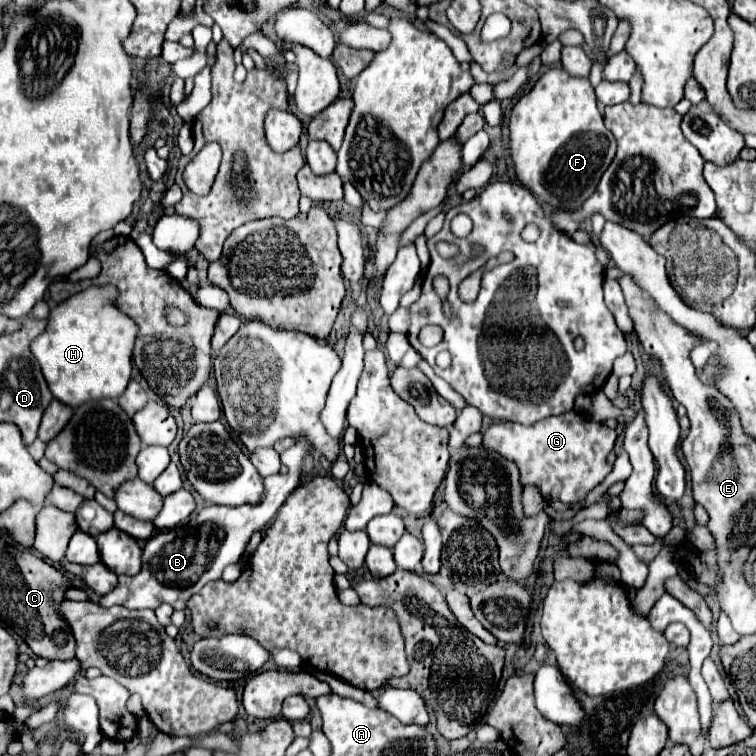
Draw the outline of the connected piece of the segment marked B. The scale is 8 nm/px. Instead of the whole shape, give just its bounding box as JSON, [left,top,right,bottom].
[100,436,314,610]

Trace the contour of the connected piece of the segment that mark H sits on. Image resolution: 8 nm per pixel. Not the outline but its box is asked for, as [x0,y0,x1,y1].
[32,288,136,406]

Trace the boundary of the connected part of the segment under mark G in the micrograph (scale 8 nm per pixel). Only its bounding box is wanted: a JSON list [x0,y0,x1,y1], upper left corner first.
[484,412,616,504]

